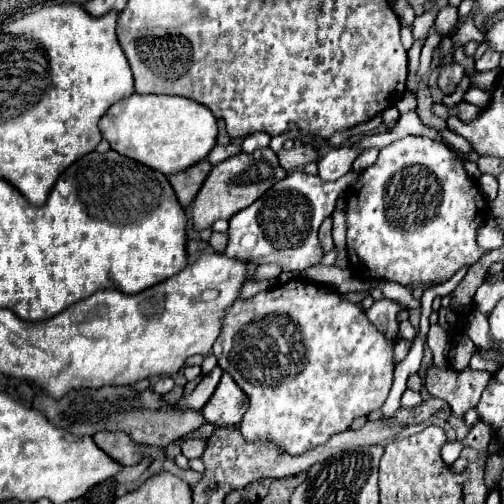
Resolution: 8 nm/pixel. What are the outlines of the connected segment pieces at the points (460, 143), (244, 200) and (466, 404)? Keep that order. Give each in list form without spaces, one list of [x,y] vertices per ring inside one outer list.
[[[448,128],[444,130],[440,129],[438,131],[441,133],[443,140],[455,151],[458,151],[461,154],[466,154],[473,151],[471,145],[468,141],[466,141],[466,139],[456,135],[456,133],[450,131]]]
[[[270,147],[258,149],[252,155],[238,153],[218,165],[214,165],[192,203],[194,229],[202,231],[202,229],[212,227],[212,223],[218,219],[230,219],[238,211],[252,205],[260,195],[264,195],[276,181],[280,181],[284,177],[286,177],[286,171],[280,167],[276,153]]]
[[[430,365],[426,373],[426,389],[432,397],[444,399],[456,417],[462,417],[466,411],[478,405],[488,379],[488,371],[472,371],[466,367],[458,373],[452,367],[438,369]]]

